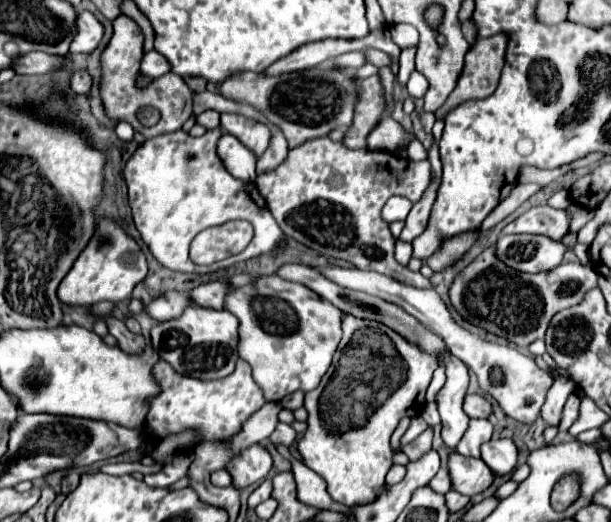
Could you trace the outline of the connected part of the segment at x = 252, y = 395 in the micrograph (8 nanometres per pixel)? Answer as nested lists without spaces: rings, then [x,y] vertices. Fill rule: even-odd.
[[[162,360],[156,362],[156,366],[154,366],[152,372],[154,372],[156,382],[160,384],[162,392],[150,402],[150,412],[148,412],[146,422],[144,422],[144,424],[146,424],[144,430],[146,430],[148,438],[164,438],[164,436],[168,436],[168,434],[176,434],[176,432],[182,432],[182,430],[186,430],[186,428],[196,428],[196,430],[200,432],[202,442],[208,440],[210,434],[212,434],[212,438],[224,440],[224,438],[236,434],[236,432],[240,430],[242,422],[244,422],[250,414],[254,414],[258,408],[262,408],[262,406],[266,404],[260,386],[258,386],[258,384],[254,382],[254,378],[252,378],[250,364],[244,362],[244,360],[238,360],[234,374],[230,374],[230,376],[226,376],[226,378],[222,378],[222,380],[198,380],[198,378],[188,378],[188,376],[182,376],[182,374],[178,374],[176,370],[172,370],[172,366],[170,366],[168,362],[162,362]]]

